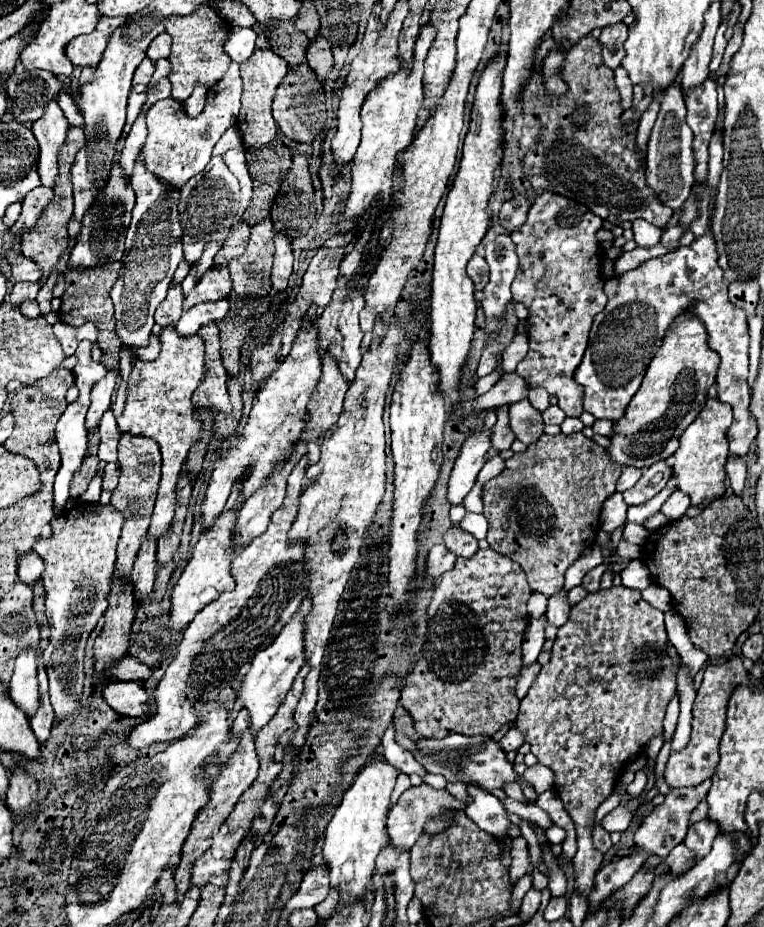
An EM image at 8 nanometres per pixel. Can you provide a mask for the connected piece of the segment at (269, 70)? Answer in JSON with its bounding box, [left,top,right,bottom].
[237,47,289,147]

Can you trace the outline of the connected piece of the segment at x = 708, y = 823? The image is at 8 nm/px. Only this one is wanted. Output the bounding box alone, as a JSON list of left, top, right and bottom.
[683,819,719,863]

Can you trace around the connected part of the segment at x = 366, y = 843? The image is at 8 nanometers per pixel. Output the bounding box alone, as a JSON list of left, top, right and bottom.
[323,759,397,903]

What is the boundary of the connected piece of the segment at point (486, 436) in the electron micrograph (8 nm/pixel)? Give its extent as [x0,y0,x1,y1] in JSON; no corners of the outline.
[449,411,495,505]

